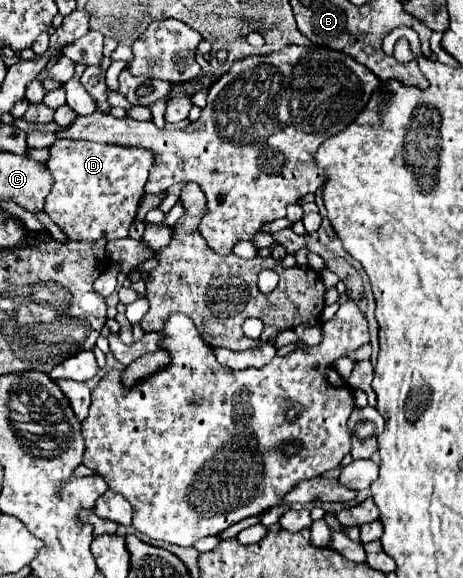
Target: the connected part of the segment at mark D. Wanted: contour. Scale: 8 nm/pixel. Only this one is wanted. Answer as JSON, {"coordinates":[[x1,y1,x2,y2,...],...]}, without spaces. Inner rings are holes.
{"coordinates":[[59,138,51,146,51,156,47,160,55,184,47,196,45,212,71,240,127,238,151,166,153,154,141,148]]}

